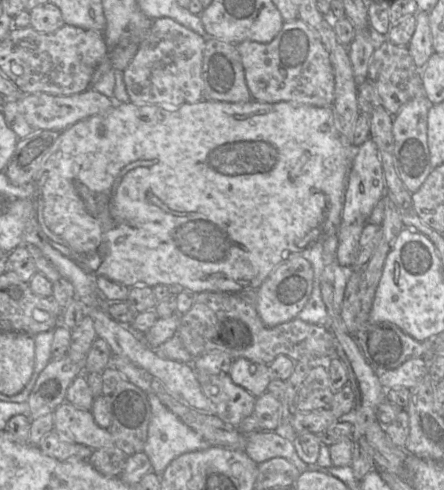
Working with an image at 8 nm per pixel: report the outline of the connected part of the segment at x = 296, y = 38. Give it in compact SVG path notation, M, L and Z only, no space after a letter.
M300 18L284 21L281 30L268 43L245 40L234 45L240 53L253 100L332 107L335 77L329 53L319 35Z

